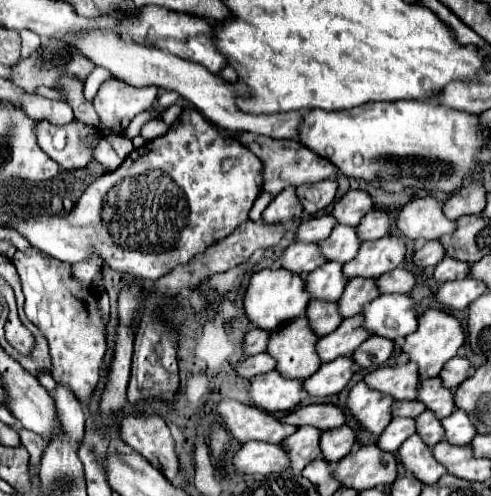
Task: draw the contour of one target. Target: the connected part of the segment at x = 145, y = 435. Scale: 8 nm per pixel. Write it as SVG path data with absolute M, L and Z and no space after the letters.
M126 416L120 426L122 440L138 450L154 468L174 480L178 474L176 442L160 416Z

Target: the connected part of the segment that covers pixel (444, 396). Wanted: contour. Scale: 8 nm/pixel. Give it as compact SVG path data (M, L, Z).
M440 378L420 380L420 384L418 384L418 400L422 400L422 404L426 404L426 408L432 410L440 420L454 412L452 390L444 388Z

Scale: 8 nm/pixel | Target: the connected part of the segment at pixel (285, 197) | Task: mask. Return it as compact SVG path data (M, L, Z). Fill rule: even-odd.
M284 188L262 214L266 224L292 224L302 218L302 204L298 204L296 188Z

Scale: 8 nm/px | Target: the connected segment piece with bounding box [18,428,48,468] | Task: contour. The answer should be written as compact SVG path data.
M20 428L18 434L20 434L20 440L22 440L22 446L30 452L30 466L36 468L42 460L42 454L44 454L44 448L48 446L48 442L44 442L38 434L24 430L24 428Z

